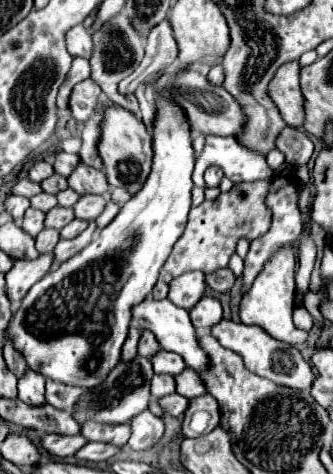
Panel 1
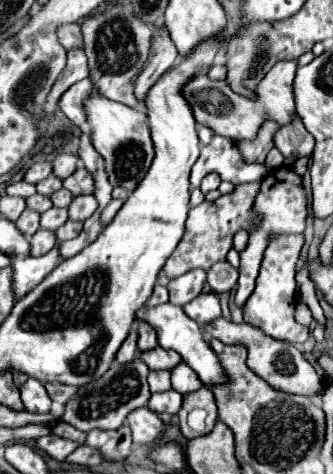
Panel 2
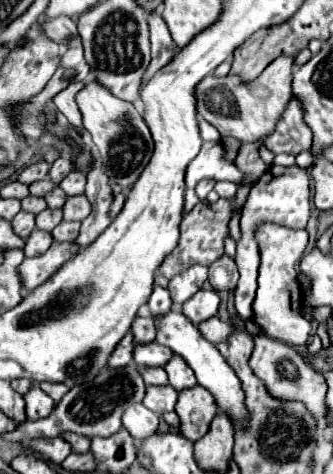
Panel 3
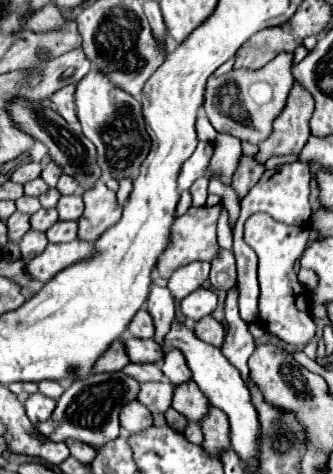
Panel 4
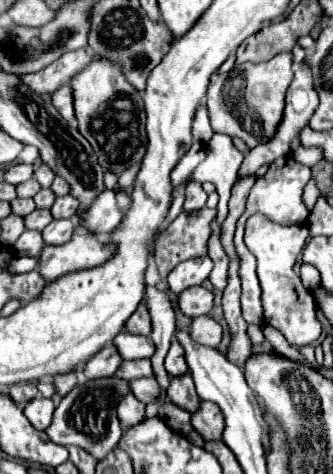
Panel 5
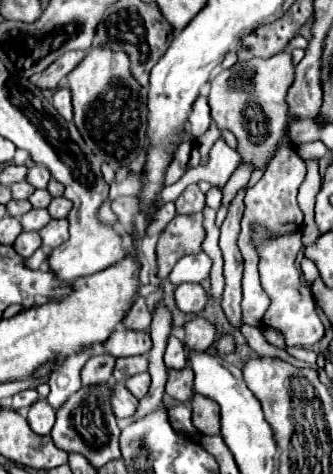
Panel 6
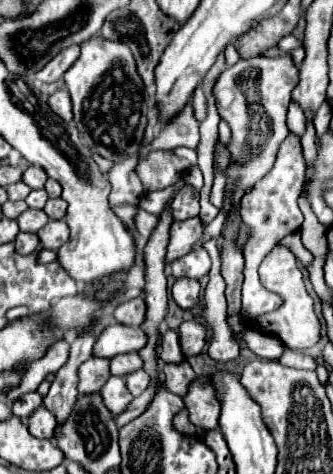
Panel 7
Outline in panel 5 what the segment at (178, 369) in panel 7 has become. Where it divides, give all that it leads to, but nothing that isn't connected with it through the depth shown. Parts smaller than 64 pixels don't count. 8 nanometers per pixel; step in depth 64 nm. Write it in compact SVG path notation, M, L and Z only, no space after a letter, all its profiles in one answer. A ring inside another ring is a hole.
M184 374L180 376L180 380L172 378L170 380L170 386L168 386L168 398L172 400L172 404L176 404L178 408L194 414L198 408L200 408L200 396L196 394L196 388L194 388L194 380L190 374Z

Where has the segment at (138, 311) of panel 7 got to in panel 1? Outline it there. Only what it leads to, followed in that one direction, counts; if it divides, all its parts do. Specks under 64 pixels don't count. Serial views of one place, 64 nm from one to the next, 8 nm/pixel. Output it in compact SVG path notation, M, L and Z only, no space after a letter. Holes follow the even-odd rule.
M142 330L142 338L140 338L140 344L138 344L138 354L140 354L140 356L146 356L146 358L152 358L158 350L160 350L160 344L158 344L158 340L152 336L152 332Z

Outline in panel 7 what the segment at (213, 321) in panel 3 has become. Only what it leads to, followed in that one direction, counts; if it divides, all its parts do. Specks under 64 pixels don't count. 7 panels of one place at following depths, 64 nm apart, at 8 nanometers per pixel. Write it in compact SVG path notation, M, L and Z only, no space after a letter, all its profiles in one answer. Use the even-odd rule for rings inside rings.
M196 320L184 322L178 330L180 334L180 346L184 356L196 356L204 350L206 340L208 340L208 328Z

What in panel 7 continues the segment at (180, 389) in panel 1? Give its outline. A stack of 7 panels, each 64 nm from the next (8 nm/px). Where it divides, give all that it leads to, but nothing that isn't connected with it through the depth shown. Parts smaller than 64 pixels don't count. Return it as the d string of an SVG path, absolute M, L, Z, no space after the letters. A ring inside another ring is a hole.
M166 330L164 336L162 336L160 360L164 360L166 364L180 364L180 362L184 362L180 340L178 340L178 334L174 330Z

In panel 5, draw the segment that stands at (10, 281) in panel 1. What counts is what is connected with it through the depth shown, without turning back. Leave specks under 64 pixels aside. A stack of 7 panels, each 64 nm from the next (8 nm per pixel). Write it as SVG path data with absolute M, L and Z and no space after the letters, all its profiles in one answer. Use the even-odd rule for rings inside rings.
M76 228L74 236L70 242L66 244L60 244L60 246L46 246L38 258L38 272L40 276L44 276L44 280L52 282L68 272L74 272L74 270L84 270L84 268L94 268L94 266L100 266L100 262L104 262L108 256L112 256L114 252L114 244L102 244L100 238L96 238L94 234L86 232L80 228Z

